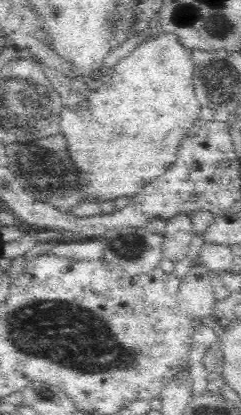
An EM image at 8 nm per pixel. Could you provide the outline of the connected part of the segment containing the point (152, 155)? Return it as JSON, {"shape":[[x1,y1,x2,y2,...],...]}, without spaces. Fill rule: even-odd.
{"shape":[[164,31,153,39,145,38,141,45,135,47,134,51,128,57,120,59,113,67,103,68,91,81,83,83,81,80,67,80,65,77,59,77,57,71,46,71,47,76,51,79,53,87,59,91,62,99,61,105,61,119,58,125,58,131,67,137,69,141,69,153,75,161,75,165,79,165,83,171,89,173,89,185,87,185,87,193,93,195,93,201,101,201,101,199,109,199,109,197,123,197,131,198,138,191,145,187,150,180,161,177,166,172,171,164,178,158,179,151,183,138,187,135,189,128,199,119,199,113,203,107,198,100,196,94,196,87,194,84,195,72,197,66,193,60,193,50,185,47,180,42,179,36,176,33,169,33]]}

